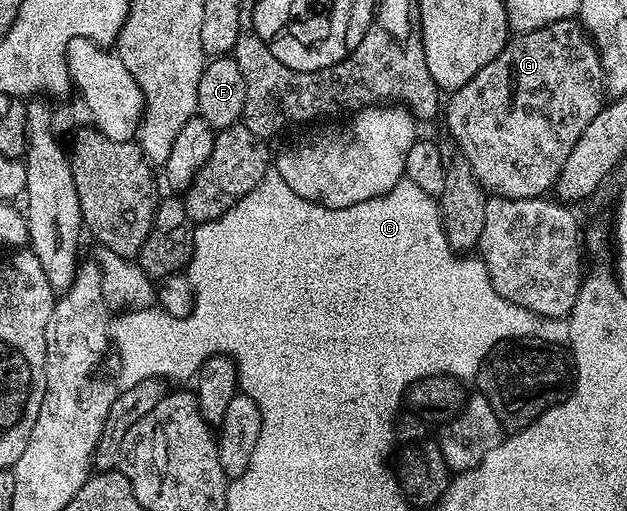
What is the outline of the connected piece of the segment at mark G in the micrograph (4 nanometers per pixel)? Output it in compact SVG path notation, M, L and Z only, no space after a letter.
M567 18L558 20L554 24L546 24L542 28L534 28L525 34L513 33L502 48L502 52L498 52L498 56L494 56L494 60L490 60L490 64L486 64L486 68L482 68L482 72L478 72L478 76L474 76L466 84L462 84L462 88L451 91L449 98L452 99L449 102L447 99L446 102L447 133L458 144L458 148L462 148L466 160L470 160L470 168L474 168L474 176L480 181L480 185L484 187L485 191L497 198L542 198L555 187L556 181L560 179L560 173L566 160L570 157L570 152L574 149L574 144L578 144L578 136L582 136L582 132L586 132L586 124L590 124L590 120L594 120L594 116L598 116L600 109L606 105L604 69L600 53L597 52L596 45L592 43L592 39L584 27L576 18Z

